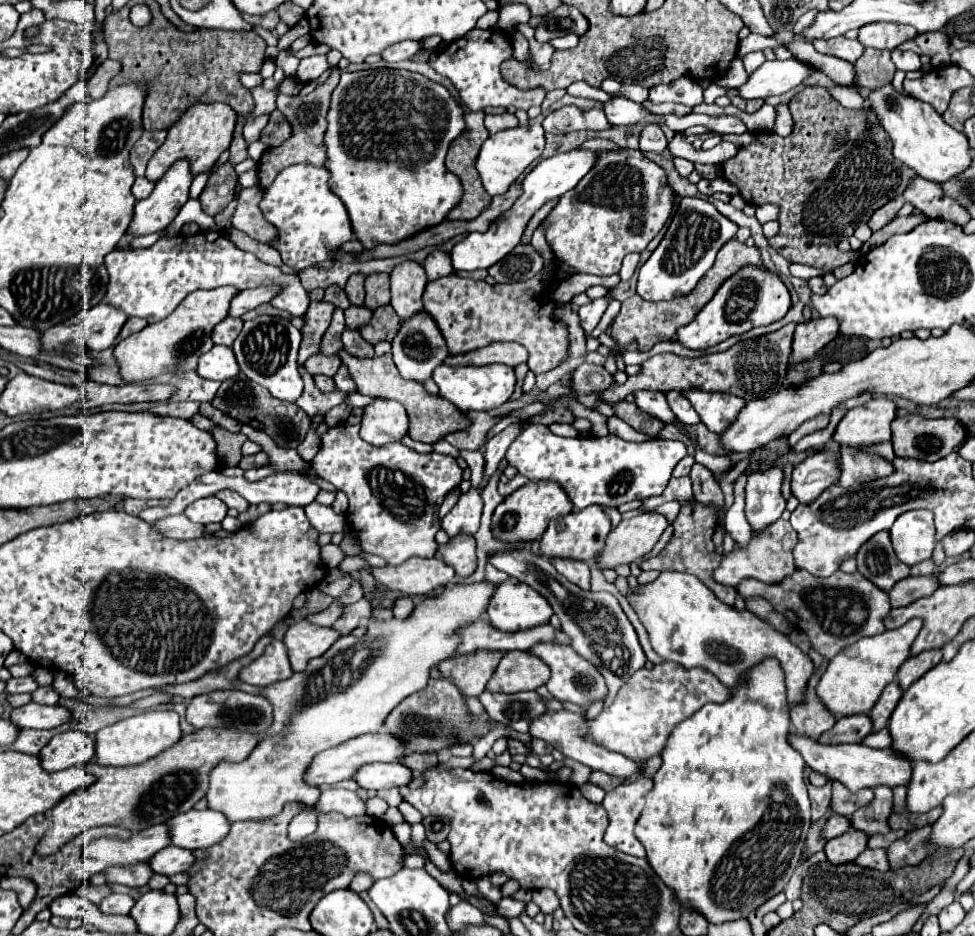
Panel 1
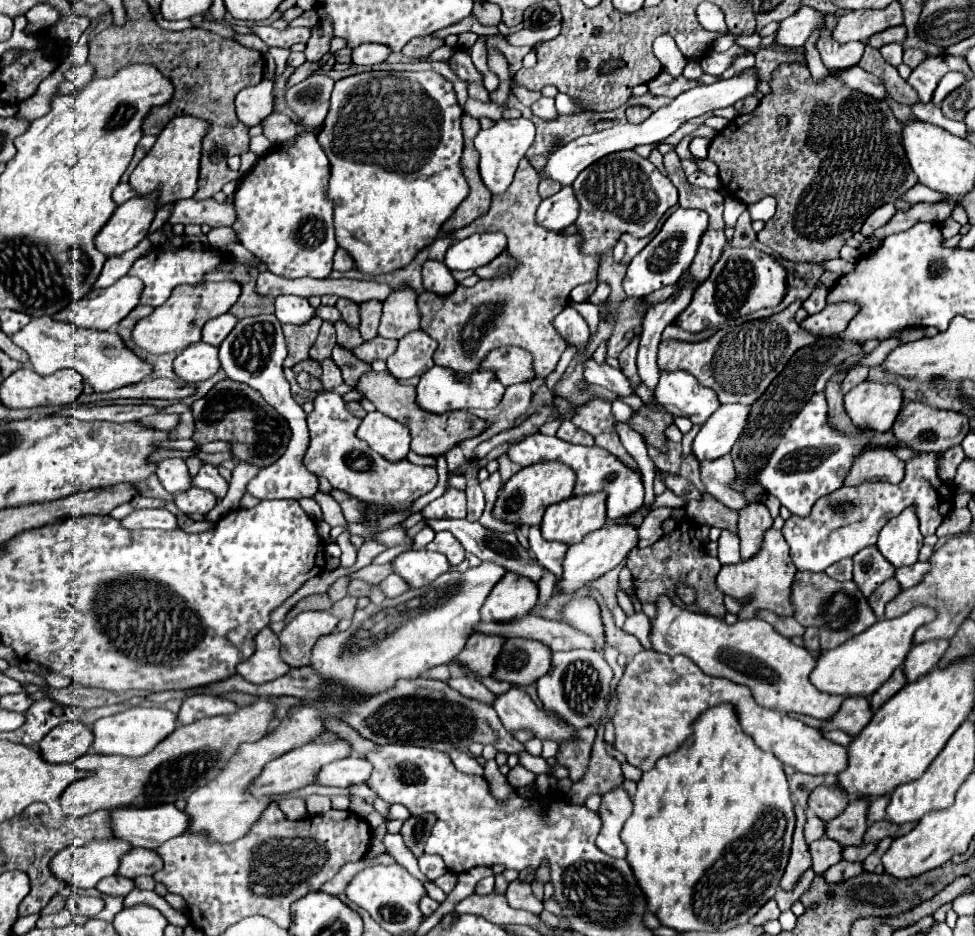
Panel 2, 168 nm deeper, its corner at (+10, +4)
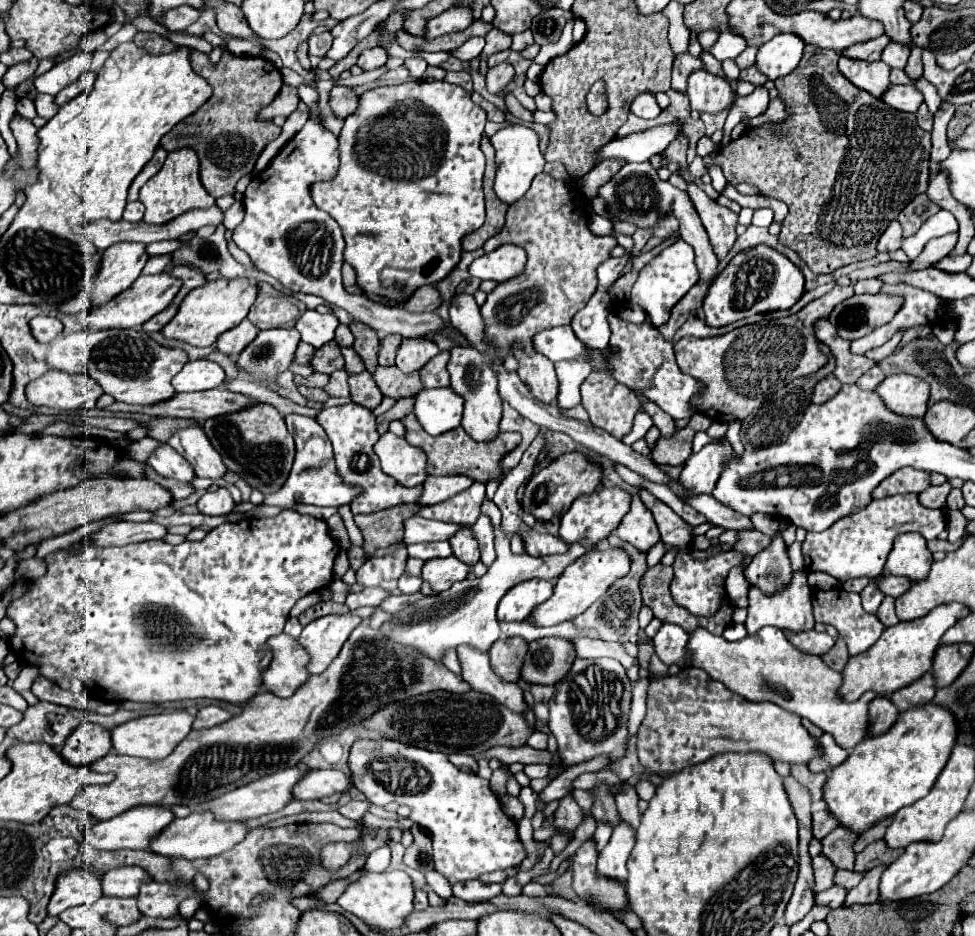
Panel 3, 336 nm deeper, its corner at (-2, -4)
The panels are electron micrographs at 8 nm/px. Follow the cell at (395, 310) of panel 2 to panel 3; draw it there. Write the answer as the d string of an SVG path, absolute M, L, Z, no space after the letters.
M404 340L400 350L398 350L398 358L396 358L396 366L400 368L400 372L404 374L412 374L418 372L420 368L424 368L424 364L436 356L440 350L434 342L430 340Z

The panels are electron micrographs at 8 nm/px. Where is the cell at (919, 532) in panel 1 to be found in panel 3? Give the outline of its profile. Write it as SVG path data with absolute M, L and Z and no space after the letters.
M908 532L896 538L884 570L894 576L910 578L912 582L922 582L928 578L930 564L932 554L926 548L926 540L920 534Z

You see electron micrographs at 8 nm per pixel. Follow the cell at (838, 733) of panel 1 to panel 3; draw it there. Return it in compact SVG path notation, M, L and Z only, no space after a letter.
M878 696L870 702L870 736L884 734L898 718L896 706L886 698Z

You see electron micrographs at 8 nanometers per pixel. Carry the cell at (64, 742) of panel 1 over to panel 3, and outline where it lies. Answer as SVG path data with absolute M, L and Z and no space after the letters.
M84 722L68 736L60 754L72 766L88 766L104 758L110 750L110 730L100 724Z

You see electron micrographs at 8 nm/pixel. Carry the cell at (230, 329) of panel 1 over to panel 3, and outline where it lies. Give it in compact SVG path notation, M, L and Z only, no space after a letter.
M246 318L246 320L242 320L236 328L224 332L224 334L218 338L216 346L218 346L218 350L220 350L222 354L226 354L226 356L238 356L238 354L256 338L256 332L260 332L260 330Z

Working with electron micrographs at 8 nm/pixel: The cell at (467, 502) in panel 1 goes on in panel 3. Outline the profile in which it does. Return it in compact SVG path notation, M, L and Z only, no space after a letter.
M476 482L468 490L458 492L456 496L444 502L420 508L418 516L434 518L440 522L450 522L450 524L460 524L460 526L472 526L476 524L480 516L480 506L484 502L485 492L486 484Z

